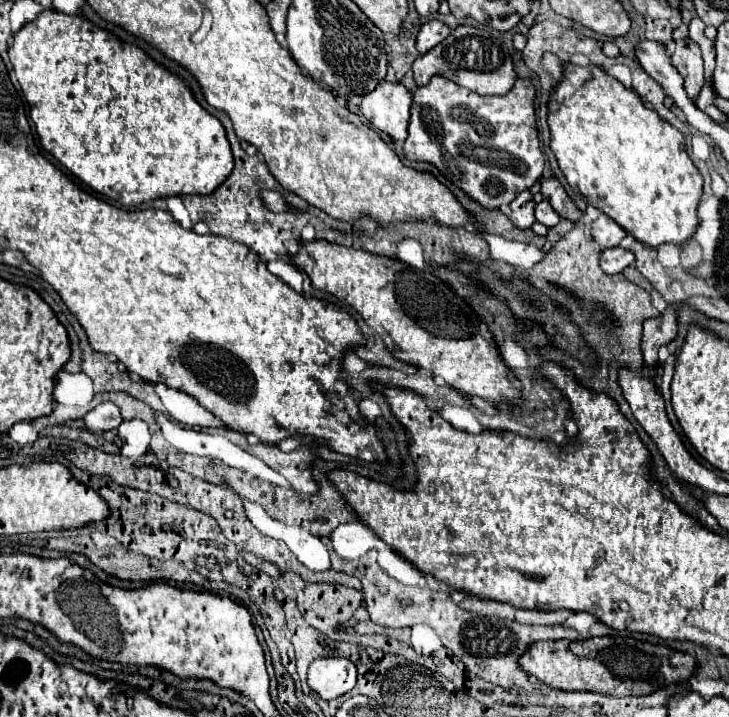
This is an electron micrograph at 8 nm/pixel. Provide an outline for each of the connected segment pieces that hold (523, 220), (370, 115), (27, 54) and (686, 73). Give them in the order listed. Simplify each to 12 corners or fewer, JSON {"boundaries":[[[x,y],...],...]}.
{"boundaries":[[[522,191],[510,203],[510,221],[518,229],[530,229],[534,199]],[[382,81],[362,115],[394,141],[408,137],[410,91]],[[46,9],[8,51],[42,147],[134,207],[210,195],[222,123]],[[676,41],[672,65],[684,77],[694,99],[704,85],[704,63],[698,43]]]}

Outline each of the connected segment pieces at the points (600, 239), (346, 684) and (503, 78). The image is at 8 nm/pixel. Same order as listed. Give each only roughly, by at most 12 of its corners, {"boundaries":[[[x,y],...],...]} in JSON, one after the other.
{"boundaries":[[[604,213],[590,225],[602,247],[618,247],[626,231]],[[320,657],[308,685],[320,699],[336,699],[356,685],[356,665]],[[458,25],[414,61],[418,85],[442,75],[478,95],[516,81],[510,51]]]}

